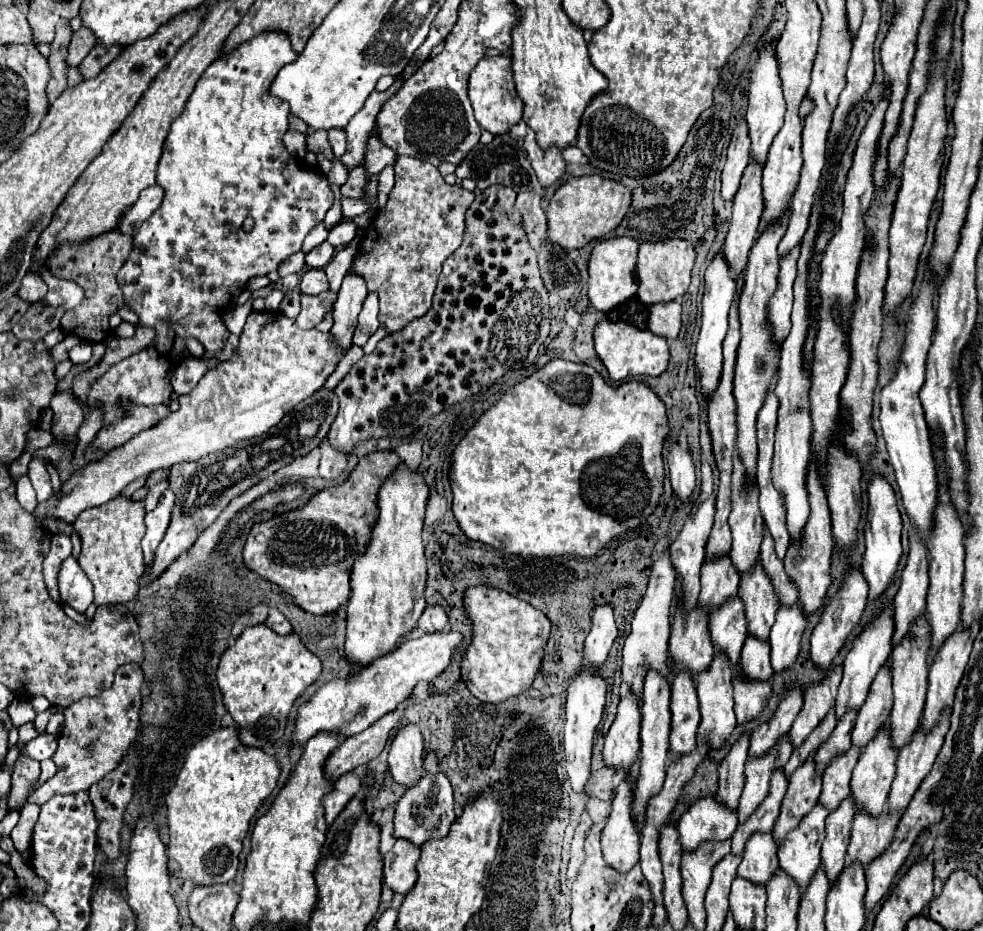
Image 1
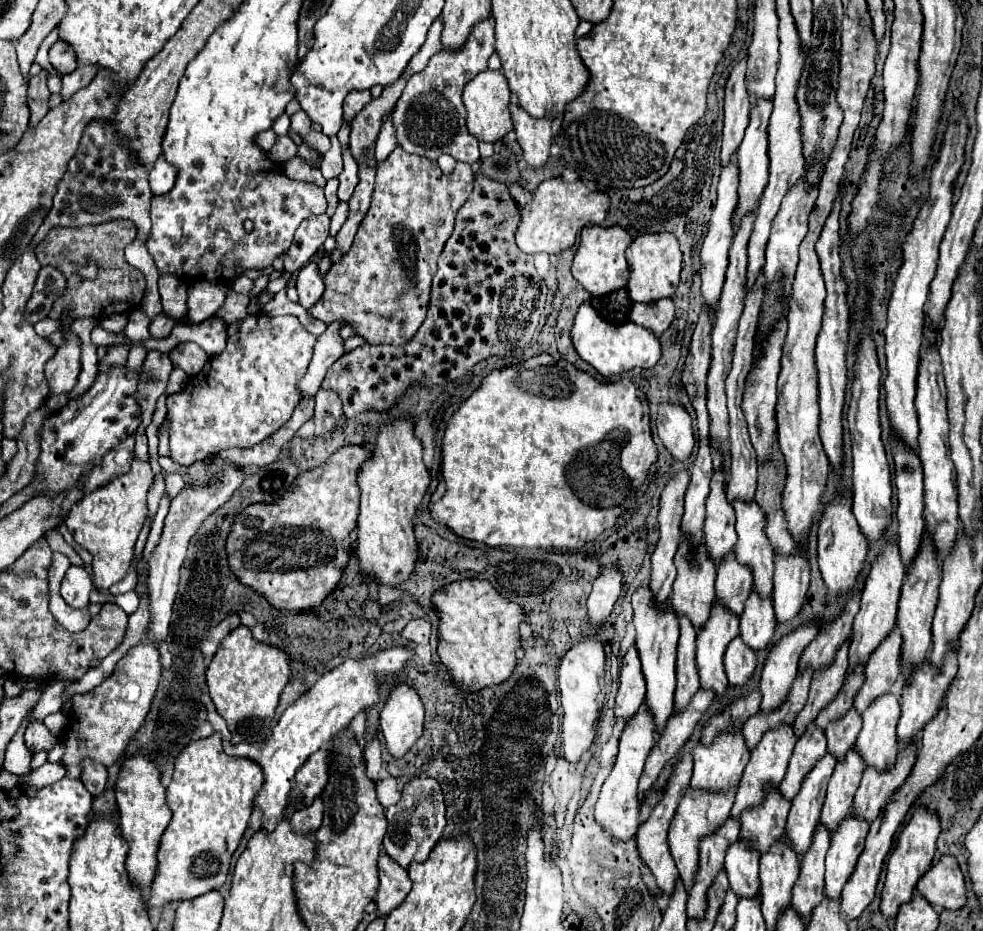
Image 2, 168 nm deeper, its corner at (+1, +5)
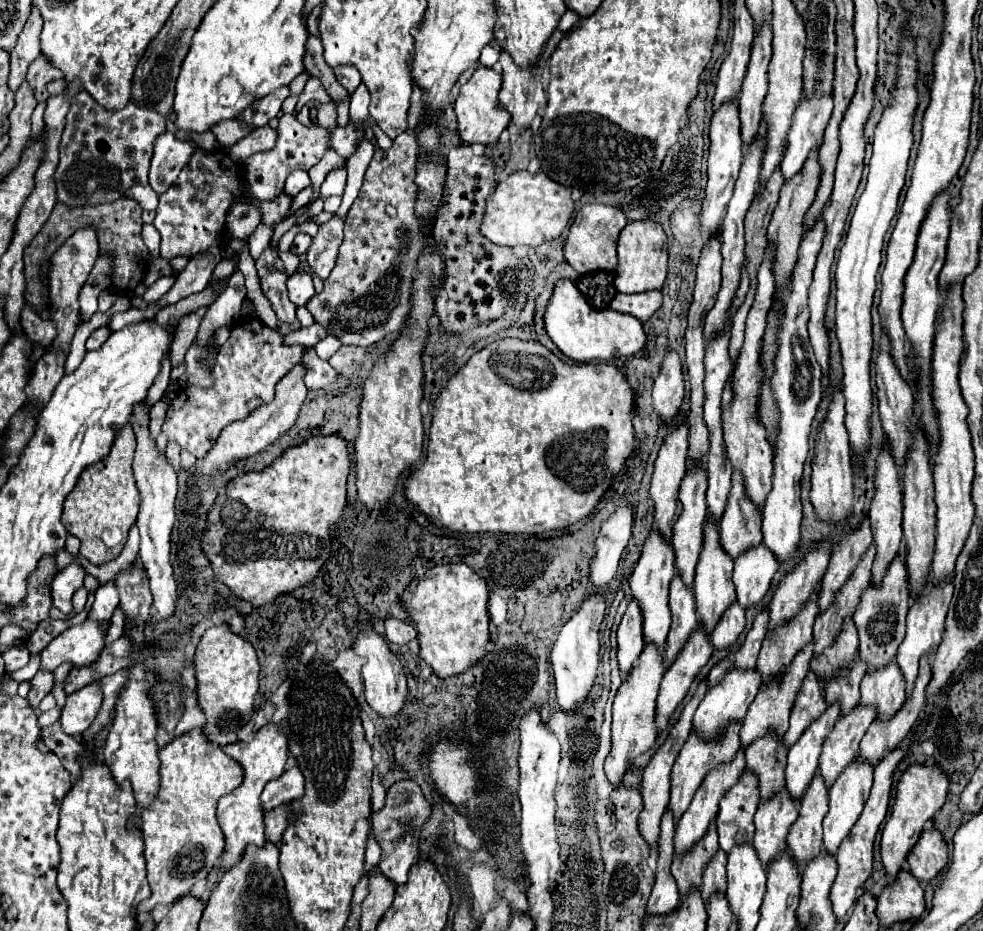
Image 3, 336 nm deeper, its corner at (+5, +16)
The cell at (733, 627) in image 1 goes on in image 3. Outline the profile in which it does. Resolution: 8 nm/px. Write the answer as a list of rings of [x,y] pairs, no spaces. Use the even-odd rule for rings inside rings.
[[[733,470],[727,508],[719,522],[721,544],[731,556],[739,556],[739,552],[761,542],[761,512],[743,490],[743,474]]]

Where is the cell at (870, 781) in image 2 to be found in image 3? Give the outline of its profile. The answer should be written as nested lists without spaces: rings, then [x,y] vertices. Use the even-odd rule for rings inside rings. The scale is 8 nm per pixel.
[[[923,656],[919,662],[919,674],[915,680],[913,694],[905,700],[903,708],[895,712],[891,720],[879,720],[875,718],[869,726],[867,734],[861,740],[859,760],[867,760],[871,764],[877,764],[883,756],[887,756],[895,746],[909,734],[913,724],[917,722],[919,714],[925,708],[925,690],[931,680],[931,660],[929,656]]]

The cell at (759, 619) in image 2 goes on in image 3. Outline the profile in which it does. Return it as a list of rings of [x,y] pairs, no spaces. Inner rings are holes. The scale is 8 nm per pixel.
[[[757,544],[735,558],[733,582],[737,588],[737,602],[749,608],[763,600],[771,586],[771,578],[779,568],[775,554],[763,544]]]

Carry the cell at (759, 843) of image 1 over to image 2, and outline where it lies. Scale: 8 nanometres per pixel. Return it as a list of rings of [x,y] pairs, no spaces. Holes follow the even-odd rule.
[[[769,791],[763,807],[753,807],[741,815],[741,839],[749,843],[753,851],[767,853],[775,841],[781,839],[785,831],[785,819],[789,815],[791,803],[781,799],[779,791]]]

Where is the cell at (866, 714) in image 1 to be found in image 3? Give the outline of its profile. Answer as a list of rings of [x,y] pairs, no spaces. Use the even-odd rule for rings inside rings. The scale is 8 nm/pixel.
[[[899,550],[893,562],[889,564],[887,574],[883,576],[879,588],[873,582],[869,582],[853,614],[855,626],[859,630],[859,640],[861,640],[859,650],[869,668],[883,668],[885,664],[893,662],[895,652],[905,636],[905,616],[909,612],[909,600],[911,600],[911,592],[909,592],[909,578],[905,566],[905,552]]]

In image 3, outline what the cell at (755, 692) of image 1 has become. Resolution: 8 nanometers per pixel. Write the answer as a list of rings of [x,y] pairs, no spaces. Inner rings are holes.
[[[733,602],[727,608],[727,612],[723,612],[723,616],[719,618],[719,622],[711,632],[711,640],[715,648],[723,650],[729,644],[733,644],[743,628],[745,628],[745,610],[739,606],[739,602]]]

